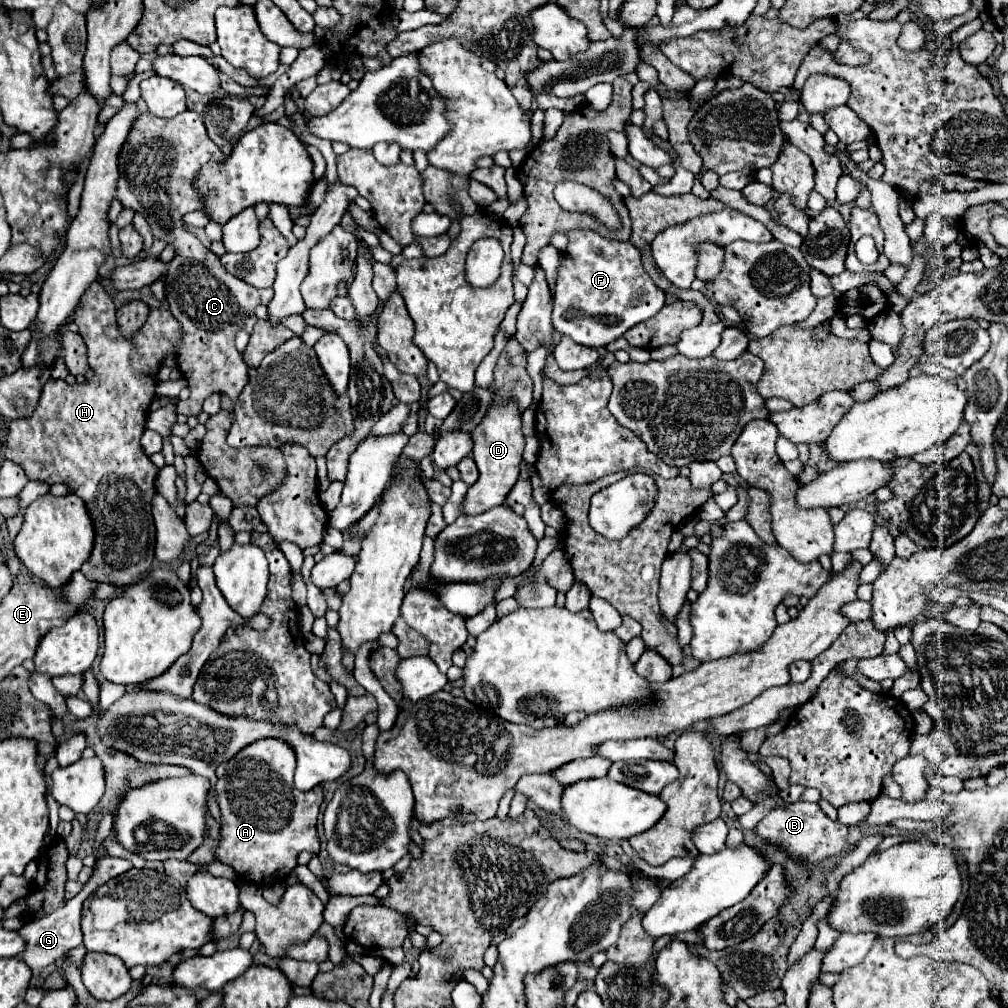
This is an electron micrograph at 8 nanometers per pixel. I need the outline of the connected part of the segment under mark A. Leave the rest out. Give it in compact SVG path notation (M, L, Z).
M260 739L258 743L246 745L234 759L226 763L224 777L218 779L214 791L216 801L220 803L224 823L222 823L222 843L218 847L218 861L236 869L238 875L252 881L254 885L272 885L280 883L290 875L296 867L296 857L300 851L318 853L320 851L320 837L316 829L320 805L324 801L322 787L312 787L310 791L300 791L294 787L294 769L296 769L296 755L294 749L282 739Z

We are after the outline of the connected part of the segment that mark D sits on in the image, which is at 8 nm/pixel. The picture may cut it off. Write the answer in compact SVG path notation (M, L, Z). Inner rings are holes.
M492 391L494 399L490 405L490 411L482 419L482 423L472 431L472 457L478 465L480 477L478 481L468 489L466 495L466 505L462 513L480 513L488 511L490 507L502 505L510 487L514 487L518 473L520 473L520 463L522 463L522 451L524 451L524 435L522 435L522 411L518 407L516 399L502 399L496 391Z

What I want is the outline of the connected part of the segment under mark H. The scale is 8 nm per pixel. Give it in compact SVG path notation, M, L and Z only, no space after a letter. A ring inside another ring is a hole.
M92 283L90 289L80 299L80 309L76 311L78 333L84 337L88 347L88 361L94 377L84 383L68 384L61 379L48 379L42 387L42 395L36 411L28 419L18 419L10 423L6 459L18 463L30 481L42 483L62 483L70 487L70 493L84 499L88 515L94 523L94 549L90 559L82 565L82 573L88 579L98 579L100 583L114 583L118 587L130 587L142 581L154 563L156 527L152 517L152 497L156 495L158 467L146 457L140 445L144 433L148 407L156 395L156 373L162 361L178 353L178 343L182 341L180 323L168 309L150 309L146 323L132 335L124 337L118 329L116 307L106 295L104 287Z

